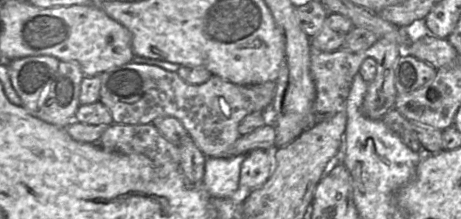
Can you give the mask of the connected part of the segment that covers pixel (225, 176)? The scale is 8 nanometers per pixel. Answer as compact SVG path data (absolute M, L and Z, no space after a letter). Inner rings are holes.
M246 154L207 157L201 186L214 198L231 198L239 189L241 164Z

